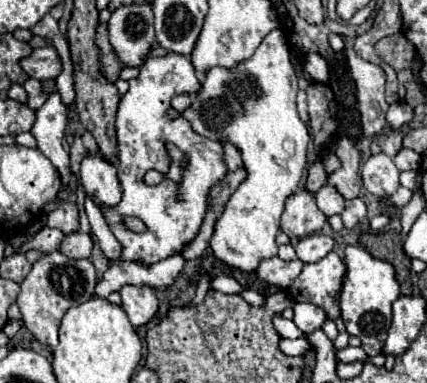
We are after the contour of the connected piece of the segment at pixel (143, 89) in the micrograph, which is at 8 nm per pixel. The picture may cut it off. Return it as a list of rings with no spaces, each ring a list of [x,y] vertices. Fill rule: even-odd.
[[[167,53],[165,57],[149,57],[141,67],[135,79],[129,79],[129,91],[121,97],[117,109],[117,179],[123,189],[123,197],[115,207],[101,207],[101,213],[121,243],[121,257],[119,261],[141,261],[141,263],[157,263],[171,255],[183,251],[185,243],[197,237],[201,229],[205,211],[207,211],[207,197],[209,187],[217,183],[217,179],[225,177],[227,165],[223,161],[223,145],[219,141],[211,141],[201,137],[189,127],[185,117],[171,119],[167,111],[171,109],[171,99],[183,93],[197,93],[201,91],[201,83],[197,79],[195,67],[191,59],[177,53]],[[165,143],[177,145],[185,151],[185,171],[181,183],[173,183],[165,179],[163,183],[149,187],[145,185],[143,177],[149,169],[167,171],[169,169],[169,155],[165,151]],[[123,215],[139,217],[145,225],[145,233],[133,233],[123,223]]]

